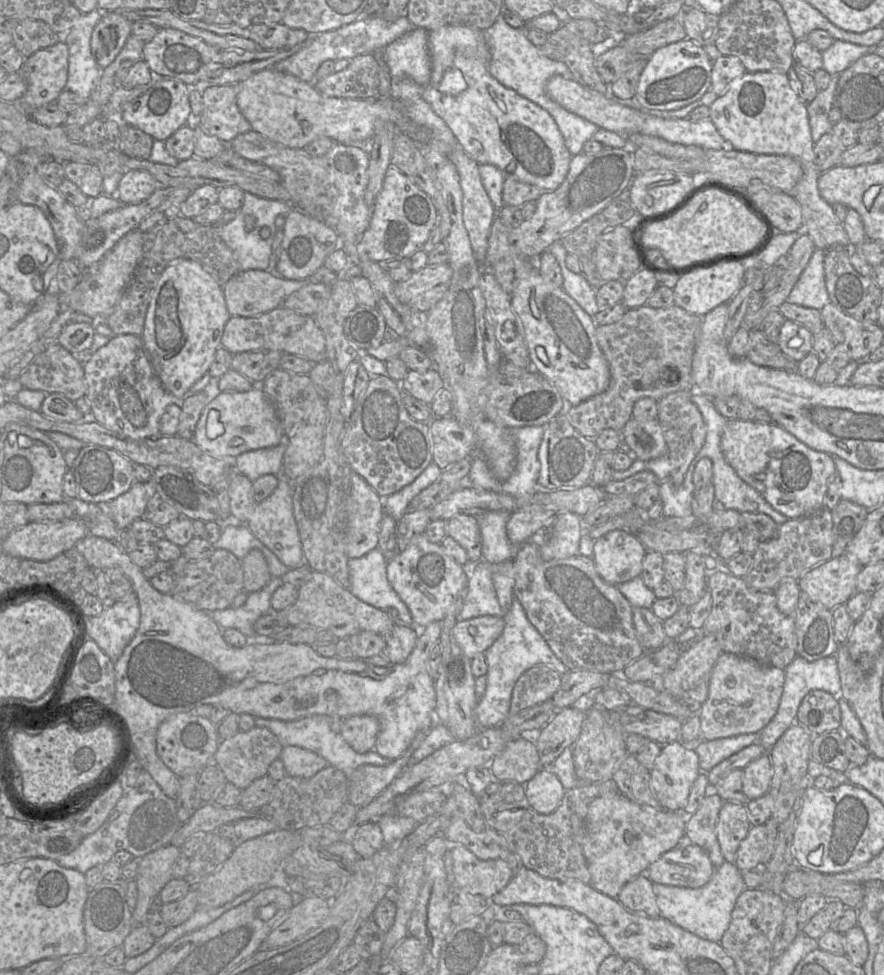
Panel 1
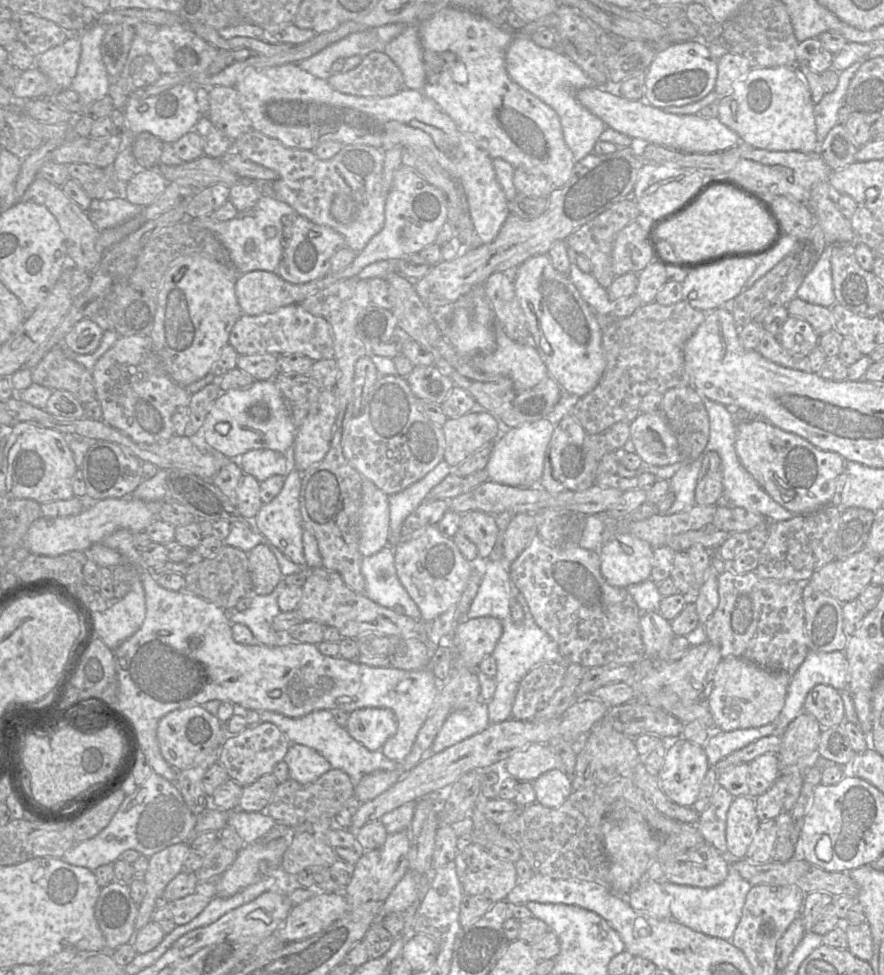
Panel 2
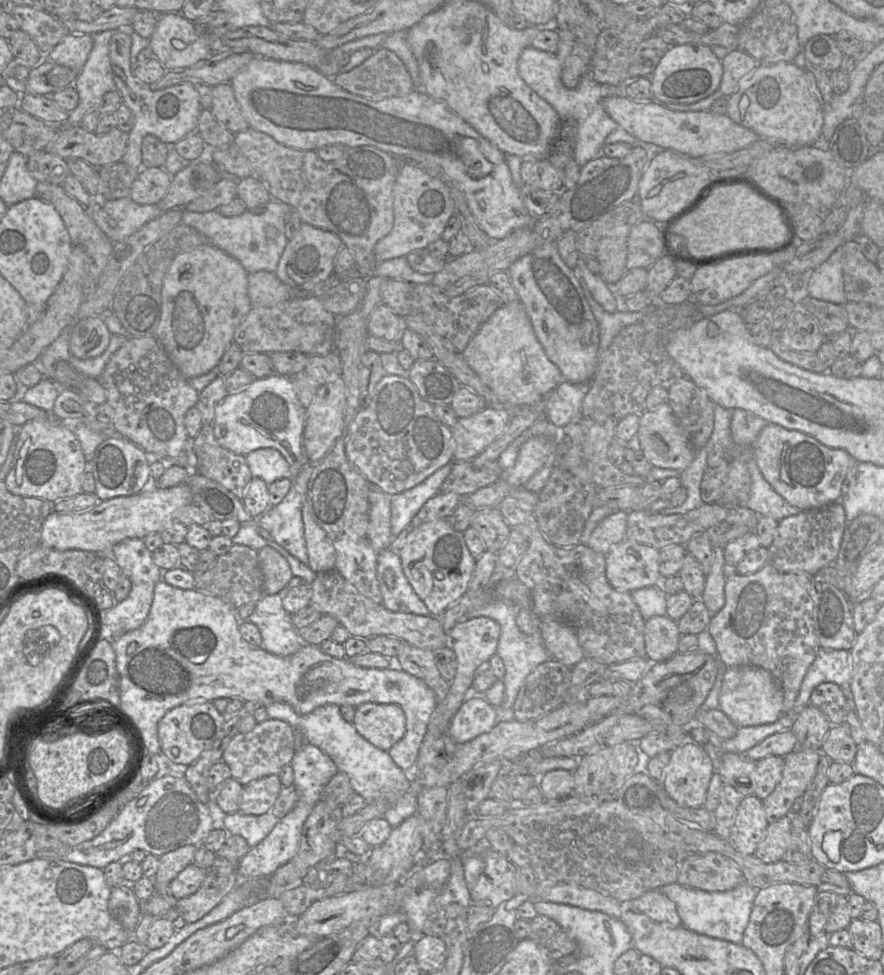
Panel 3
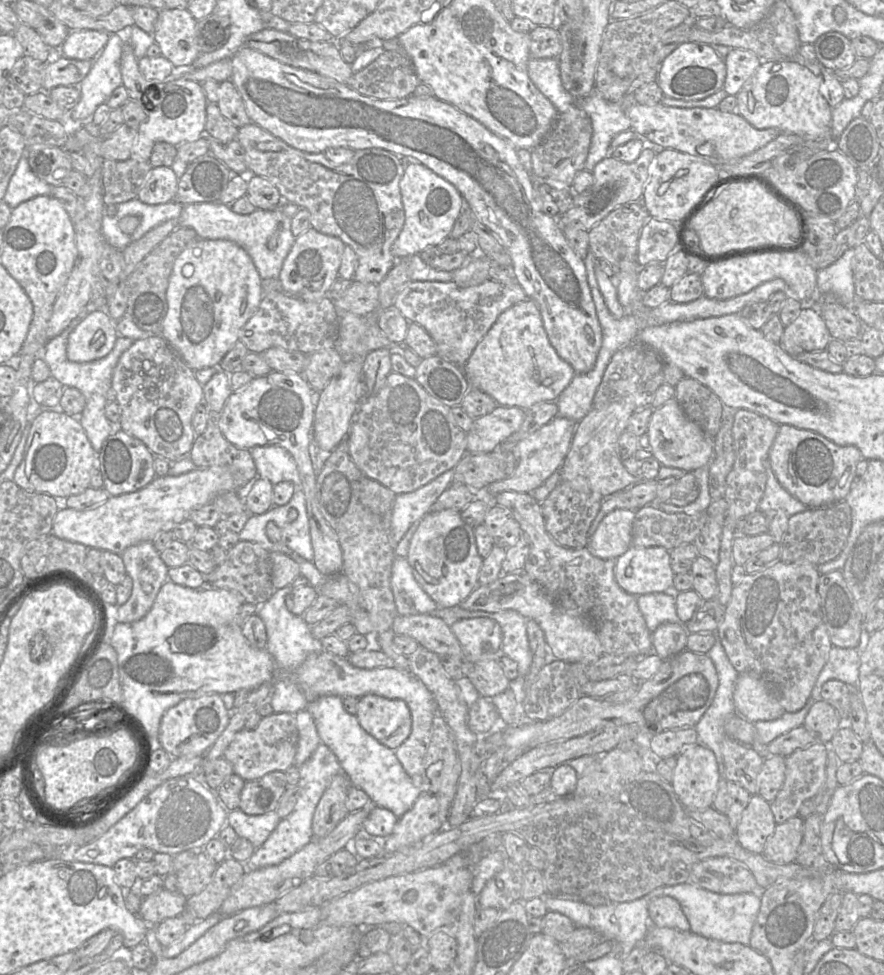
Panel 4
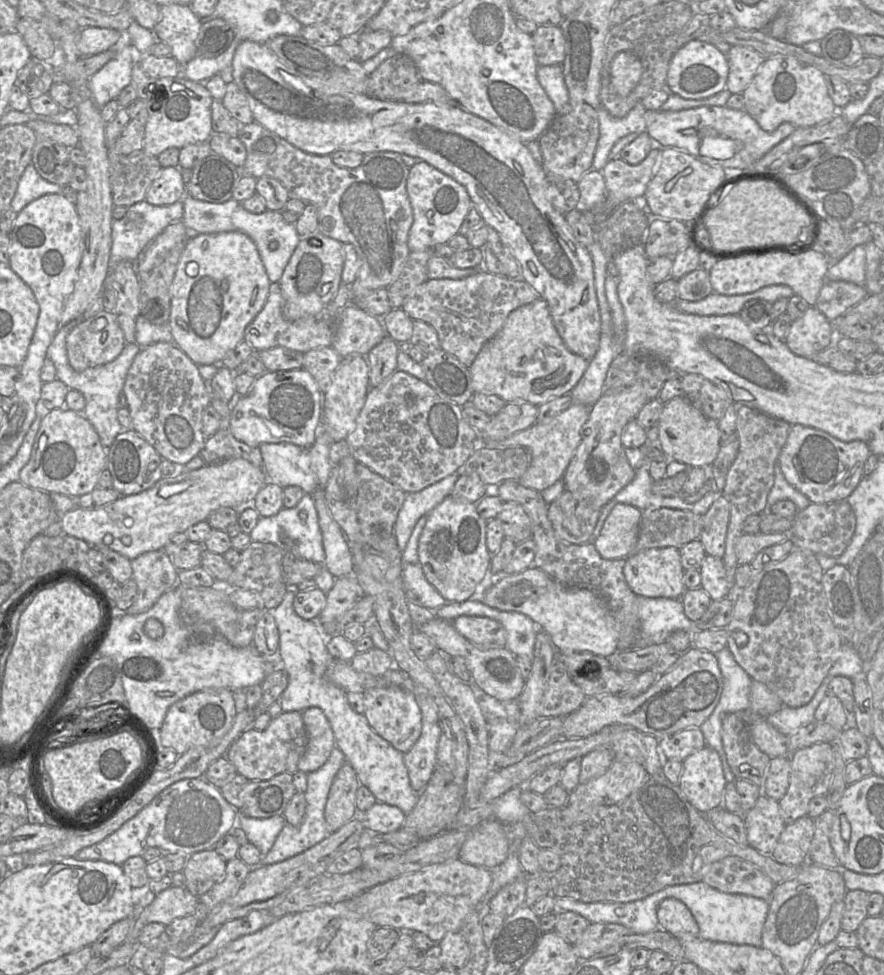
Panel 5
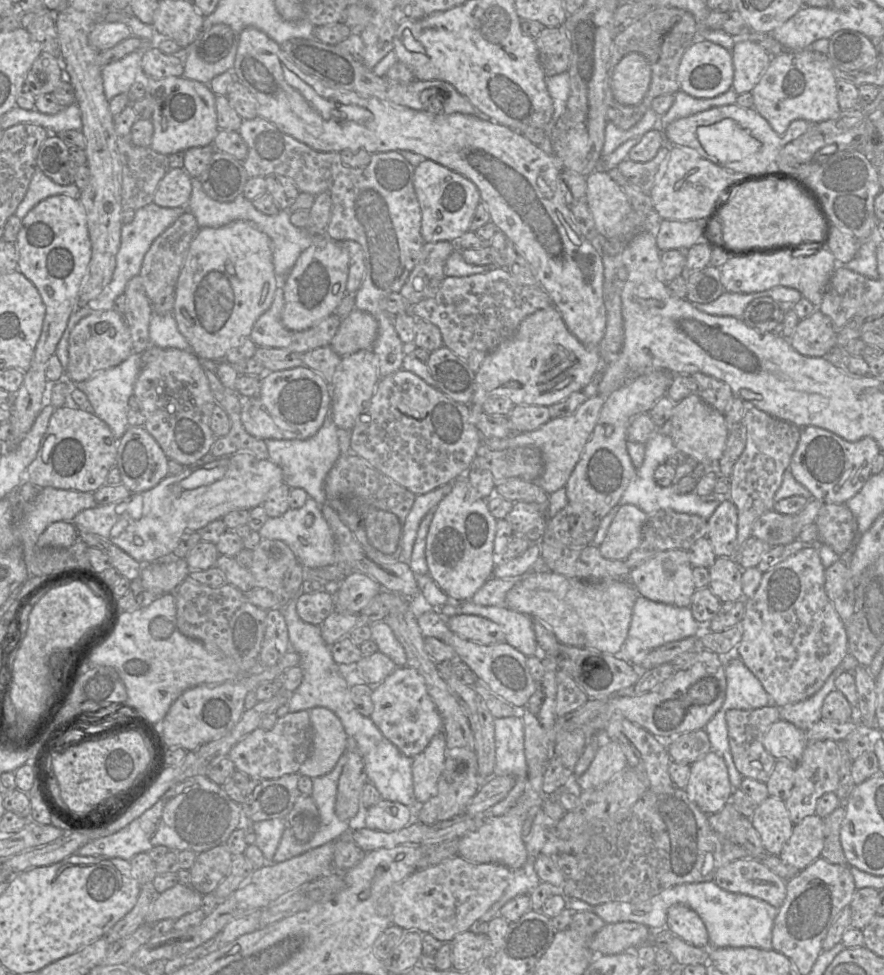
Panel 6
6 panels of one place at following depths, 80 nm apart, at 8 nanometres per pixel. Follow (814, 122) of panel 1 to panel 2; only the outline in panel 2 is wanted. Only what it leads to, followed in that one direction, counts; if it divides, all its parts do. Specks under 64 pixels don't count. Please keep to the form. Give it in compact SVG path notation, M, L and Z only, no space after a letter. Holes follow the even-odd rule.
M859 60L850 67L839 72L837 88L831 93L826 93L821 101L814 106L818 143L823 143L830 130L835 125L838 125L838 112L844 105L847 89L863 62L864 60Z

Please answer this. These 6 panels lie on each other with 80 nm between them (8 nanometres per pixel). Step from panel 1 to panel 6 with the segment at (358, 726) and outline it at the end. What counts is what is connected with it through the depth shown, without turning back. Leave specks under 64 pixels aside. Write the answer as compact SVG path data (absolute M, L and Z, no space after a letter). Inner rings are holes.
M407 665L396 667L383 681L373 686L373 712L371 720L380 732L404 755L413 758L421 753L432 738L443 731L443 722L432 699L424 678Z

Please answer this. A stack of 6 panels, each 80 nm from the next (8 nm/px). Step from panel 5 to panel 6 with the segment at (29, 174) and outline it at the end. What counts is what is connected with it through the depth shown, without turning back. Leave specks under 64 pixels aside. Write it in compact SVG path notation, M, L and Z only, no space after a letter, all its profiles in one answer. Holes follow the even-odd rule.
M37 168L23 200L15 211L15 216L22 220L32 208L50 196L67 195L79 199L81 192L82 190L74 183L66 186L59 185Z

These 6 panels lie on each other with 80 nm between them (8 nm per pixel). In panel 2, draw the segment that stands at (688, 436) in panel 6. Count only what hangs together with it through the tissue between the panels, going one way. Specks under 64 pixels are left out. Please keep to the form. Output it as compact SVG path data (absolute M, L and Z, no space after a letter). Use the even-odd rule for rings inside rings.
M661 412L641 413L630 423L630 440L644 464L680 464L676 437Z

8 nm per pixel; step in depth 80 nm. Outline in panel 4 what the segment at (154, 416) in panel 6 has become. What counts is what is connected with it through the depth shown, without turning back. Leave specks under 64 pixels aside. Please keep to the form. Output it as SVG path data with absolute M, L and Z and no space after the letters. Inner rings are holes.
M162 336L133 341L113 370L112 389L121 408L121 430L141 440L155 457L175 462L189 456L196 438L192 417L202 404L203 386Z

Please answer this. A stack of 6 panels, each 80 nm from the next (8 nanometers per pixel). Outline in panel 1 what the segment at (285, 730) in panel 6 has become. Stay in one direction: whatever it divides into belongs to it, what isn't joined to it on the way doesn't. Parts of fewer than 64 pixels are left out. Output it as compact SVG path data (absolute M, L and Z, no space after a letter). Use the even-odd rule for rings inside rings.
M255 725L247 731L237 731L221 739L214 754L214 763L222 770L226 781L243 790L254 780L267 775L270 764L279 758L283 745L267 728Z

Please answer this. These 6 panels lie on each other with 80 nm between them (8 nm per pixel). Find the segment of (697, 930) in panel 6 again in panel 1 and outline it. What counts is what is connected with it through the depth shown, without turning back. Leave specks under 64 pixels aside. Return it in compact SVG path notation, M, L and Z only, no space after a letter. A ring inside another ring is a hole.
M640 874L628 881L616 899L628 910L643 913L650 917L660 916L660 910L653 891L653 882Z

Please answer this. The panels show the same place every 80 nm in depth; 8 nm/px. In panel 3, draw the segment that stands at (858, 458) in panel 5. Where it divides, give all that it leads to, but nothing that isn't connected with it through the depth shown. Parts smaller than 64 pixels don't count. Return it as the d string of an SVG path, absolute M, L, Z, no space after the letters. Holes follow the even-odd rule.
M769 422L752 448L764 479L789 504L805 511L839 501L852 458L847 451L827 447L808 434Z

